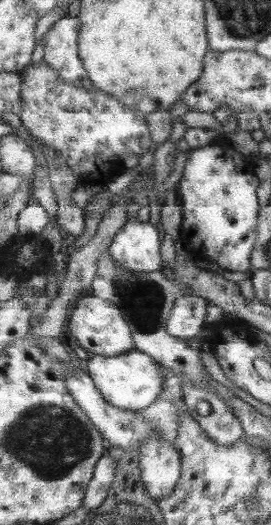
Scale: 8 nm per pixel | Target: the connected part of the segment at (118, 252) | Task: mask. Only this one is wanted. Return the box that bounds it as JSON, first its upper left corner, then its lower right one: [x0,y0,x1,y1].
[110,220,162,275]

